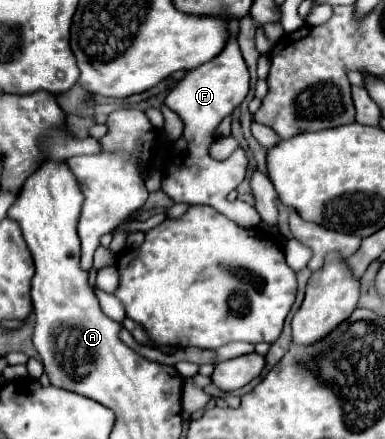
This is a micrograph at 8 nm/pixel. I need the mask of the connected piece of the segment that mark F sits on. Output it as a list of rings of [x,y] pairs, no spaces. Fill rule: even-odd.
[[[231,20],[229,30],[231,30],[231,36],[223,52],[213,60],[187,70],[187,74],[175,84],[175,88],[165,98],[165,104],[183,120],[185,128],[181,138],[173,142],[174,156],[179,160],[166,164],[165,176],[161,178],[161,190],[173,202],[207,204],[207,206],[213,206],[217,212],[225,214],[229,220],[237,222],[239,226],[259,226],[261,218],[254,206],[238,199],[227,200],[227,194],[235,190],[247,174],[249,160],[245,150],[237,150],[227,160],[221,160],[221,162],[209,156],[209,146],[215,140],[213,138],[215,128],[221,124],[221,120],[227,114],[231,114],[245,100],[249,92],[249,70],[243,62],[237,36],[235,36],[239,32],[239,20]]]

